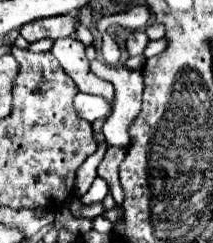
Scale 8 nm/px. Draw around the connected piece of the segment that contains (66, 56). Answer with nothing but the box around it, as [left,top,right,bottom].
[51,39,113,101]

